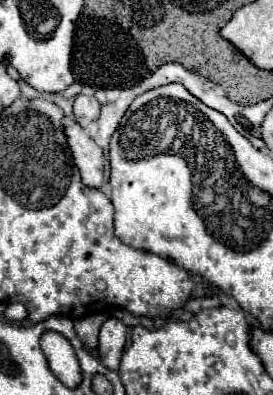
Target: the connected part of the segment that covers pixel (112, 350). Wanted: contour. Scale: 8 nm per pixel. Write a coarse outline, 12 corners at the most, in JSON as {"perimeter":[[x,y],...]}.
{"perimeter":[[109,318],[99,332],[99,358],[118,371],[127,326]]}

